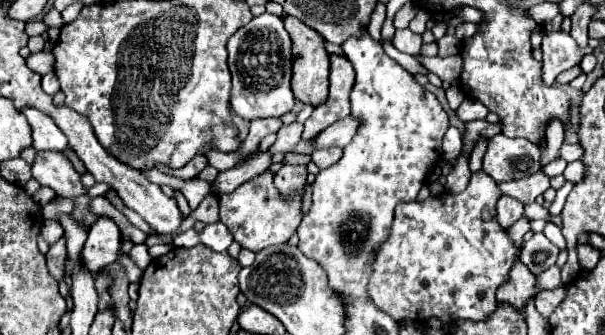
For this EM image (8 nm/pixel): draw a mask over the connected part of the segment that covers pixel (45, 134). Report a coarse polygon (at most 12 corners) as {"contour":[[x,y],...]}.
{"contour":[[38,108],[22,114],[32,128],[36,150],[64,152],[68,140],[62,130]]}

